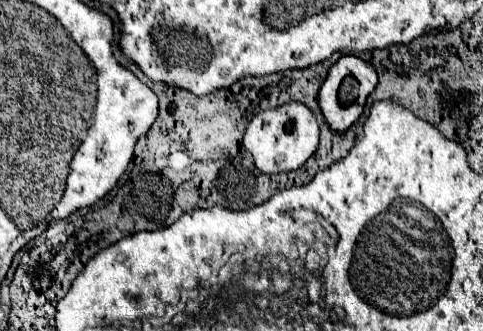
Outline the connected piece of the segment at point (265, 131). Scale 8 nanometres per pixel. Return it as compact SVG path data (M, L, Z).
M286 102L270 112L258 112L244 134L244 148L252 154L256 166L264 174L280 174L298 170L318 148L320 122L318 116L302 102Z

